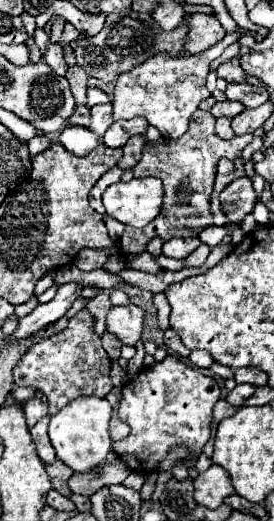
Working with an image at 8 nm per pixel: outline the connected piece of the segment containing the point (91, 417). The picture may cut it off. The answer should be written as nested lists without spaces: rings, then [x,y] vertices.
[[[77,397],[69,405],[65,405],[57,415],[51,417],[49,423],[49,437],[57,457],[79,473],[91,471],[101,461],[105,461],[107,453],[111,451],[111,439],[107,431],[109,417],[111,417],[111,405],[107,403],[107,399]]]

